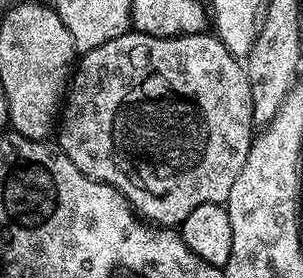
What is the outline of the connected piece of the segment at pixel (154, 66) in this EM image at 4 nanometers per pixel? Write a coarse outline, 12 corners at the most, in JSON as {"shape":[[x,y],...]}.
{"shape":[[212,32],[79,55],[60,151],[145,222],[227,203],[254,139]]}

